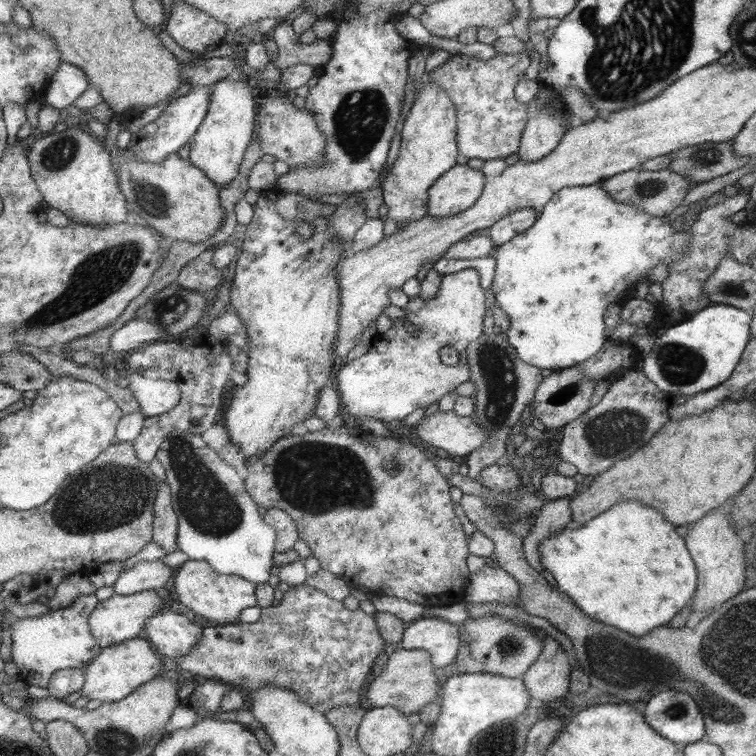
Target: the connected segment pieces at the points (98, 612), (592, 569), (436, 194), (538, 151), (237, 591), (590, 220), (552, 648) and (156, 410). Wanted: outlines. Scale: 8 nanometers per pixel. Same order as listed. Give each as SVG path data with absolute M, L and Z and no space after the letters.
M152 590L128 595L114 593L109 599L100 602L93 610L93 615L90 616L89 627L93 638L101 646L101 649L137 638L140 632L145 629L145 624L148 623L150 616L154 617L158 612L162 612L163 601L157 592Z
M622 500L622 502L616 503L613 507L610 507L608 511L603 512L601 515L597 516L598 520L590 520L590 524L584 523L583 525L576 525L570 522L569 526L566 526L564 531L558 531L546 539L540 541L540 547L538 547L538 552L540 552L540 558L542 558L542 566L552 573L558 584L558 589L565 592L574 603L583 610L583 612L595 620L600 620L604 624L609 626L620 626L620 630L624 632L630 632L634 636L642 636L646 632L652 632L652 628L656 626L662 626L662 624L668 624L684 606L686 602L694 596L696 590L696 567L694 566L694 560L692 554L688 554L686 546L684 546L684 538L680 538L676 534L676 526L670 524L660 512L656 512L654 508L646 506L646 504L640 504L636 500Z
M454 166L429 189L430 217L450 217L468 211L485 189L487 179L482 171Z
M540 84L540 89L536 93L536 97L529 104L529 122L526 124L520 147L520 161L537 162L551 155L561 139L567 134L566 111L560 115L554 113L544 113L540 111L540 106L546 104L554 104L554 100L559 98L562 107L566 104L561 99L559 93L546 86Z
M188 559L180 568L176 569L170 587L176 591L178 600L186 608L217 626L234 625L239 622L242 610L257 606L253 581L238 575L218 573L206 561Z
M599 184L584 187L569 187L558 191L553 199L542 208L540 218L536 219L536 222L528 230L521 232L516 238L508 240L508 242L497 247L494 256L496 259L496 275L494 276L491 289L495 296L495 304L500 306L500 309L510 317L510 329L508 329L505 335L509 343L516 349L518 356L524 362L537 366L542 370L556 371L584 363L586 360L598 354L606 342L608 342L608 338L604 334L604 330L606 330L604 312L608 304L614 304L615 302L622 306L624 302L635 298L635 288L630 288L628 284L632 284L638 276L648 278L650 270L658 266L660 262L668 263L668 266L671 266L677 258L682 257L684 251L689 250L686 248L686 245L692 241L693 233L690 232L692 228L687 226L687 224L682 224L680 229L676 230L673 228L673 222L669 221L666 217L650 216L650 213L644 212L642 208L638 208L637 206L621 204L620 201L614 201Z
M541 633L542 654L522 678L534 704L552 705L566 697L571 684L571 666L559 642Z
M126 372L125 377L129 380L128 389L146 417L165 415L181 402L180 386L174 381L142 376L140 372Z

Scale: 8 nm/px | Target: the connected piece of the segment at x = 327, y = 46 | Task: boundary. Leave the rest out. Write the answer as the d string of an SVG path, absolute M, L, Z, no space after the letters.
M283 19L275 26L274 42L278 46L275 65L279 69L292 64L308 64L322 68L333 55L332 39L316 39L312 44L301 42L290 19Z

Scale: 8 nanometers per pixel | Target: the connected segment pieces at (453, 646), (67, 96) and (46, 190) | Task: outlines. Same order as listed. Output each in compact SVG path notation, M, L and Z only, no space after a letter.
M428 613L407 626L399 648L428 652L439 669L452 664L454 656L459 656L460 636L452 624Z
M61 61L58 70L50 76L49 84L41 99L46 105L59 111L71 107L74 101L88 88L88 77L82 69L73 64Z
M67 128L64 132L55 132L36 140L27 156L31 167L31 178L36 182L38 191L43 197L44 207L60 210L70 218L71 222L84 225L97 225L106 228L112 224L125 222L128 216L126 200L121 192L120 182L116 182L116 174L110 162L110 154L96 138L85 134L82 128Z

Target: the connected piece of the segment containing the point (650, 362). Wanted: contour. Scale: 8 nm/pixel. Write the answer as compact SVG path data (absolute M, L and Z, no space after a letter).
M711 304L696 312L692 318L665 329L663 336L656 338L654 347L644 358L641 371L658 385L658 388L662 388L664 392L670 392L675 397L684 394L689 398L697 395L698 392L709 391L711 388L720 386L733 375L737 364L741 362L744 348L750 340L750 320L753 320L753 316L746 314L745 309L734 308L733 305Z

